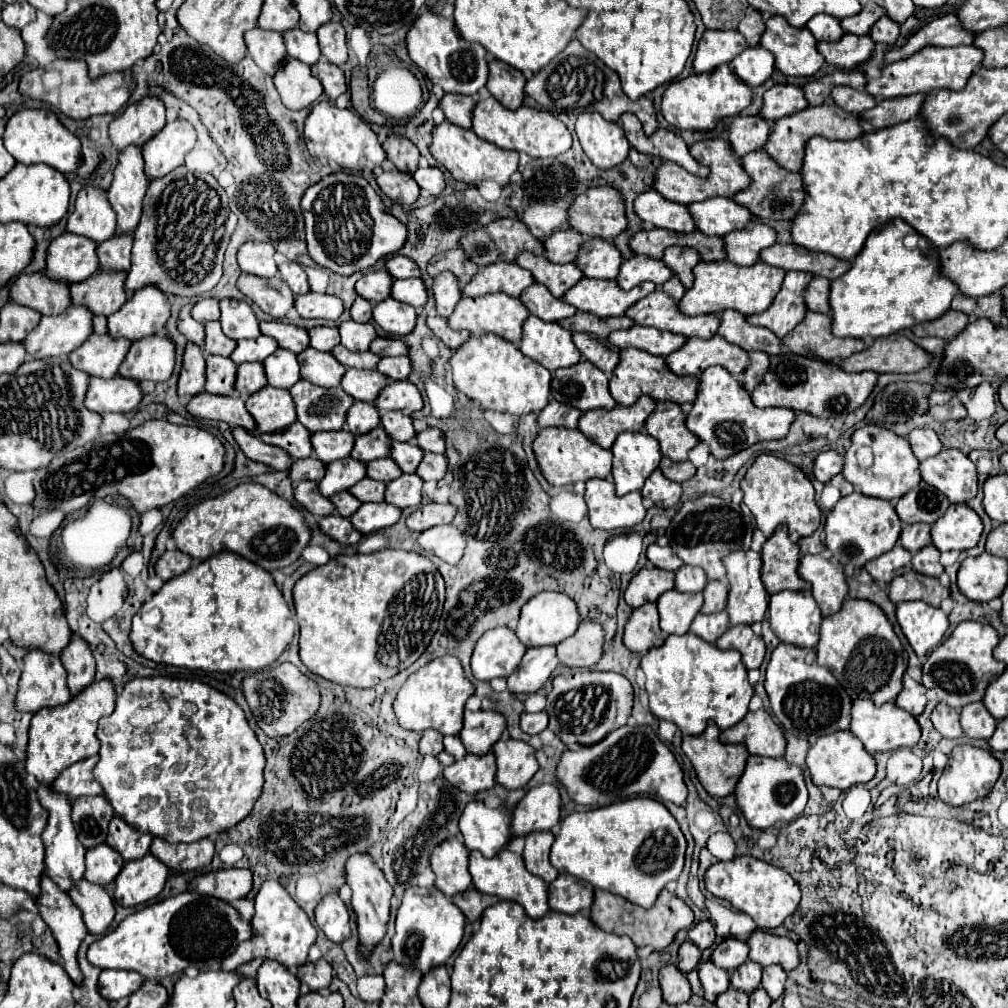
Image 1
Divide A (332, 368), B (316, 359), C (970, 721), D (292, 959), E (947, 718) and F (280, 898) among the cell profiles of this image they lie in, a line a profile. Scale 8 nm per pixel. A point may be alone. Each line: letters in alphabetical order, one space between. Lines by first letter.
A B
C
D F
E

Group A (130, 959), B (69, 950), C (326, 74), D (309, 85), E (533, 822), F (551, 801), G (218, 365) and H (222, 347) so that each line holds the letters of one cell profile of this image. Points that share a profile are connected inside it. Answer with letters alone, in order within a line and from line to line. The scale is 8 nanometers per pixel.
A
B
C
D
E F
G
H

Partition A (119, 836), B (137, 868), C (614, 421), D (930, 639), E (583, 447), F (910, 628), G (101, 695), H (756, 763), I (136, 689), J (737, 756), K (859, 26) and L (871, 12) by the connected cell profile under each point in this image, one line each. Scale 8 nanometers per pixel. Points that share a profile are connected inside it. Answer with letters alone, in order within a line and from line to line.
A
B
C
D F
E
G
H
I
J
K L

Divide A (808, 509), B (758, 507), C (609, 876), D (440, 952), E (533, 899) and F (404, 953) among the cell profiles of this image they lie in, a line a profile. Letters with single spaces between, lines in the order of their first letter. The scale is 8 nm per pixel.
A B
C
D F
E

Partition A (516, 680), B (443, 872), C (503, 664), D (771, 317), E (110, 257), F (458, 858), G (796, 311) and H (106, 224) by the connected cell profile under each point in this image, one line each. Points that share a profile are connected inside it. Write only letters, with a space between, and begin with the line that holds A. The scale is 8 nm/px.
A
B F
C
D G
E
H

